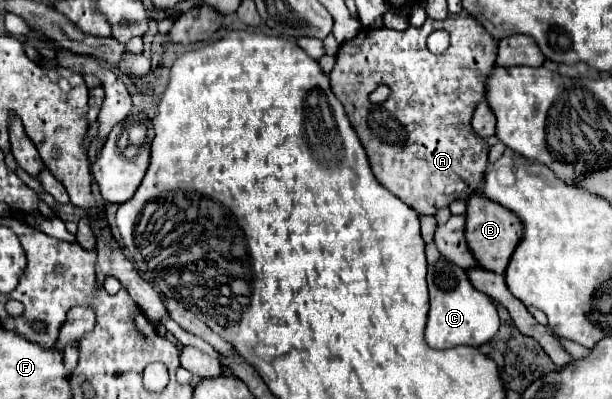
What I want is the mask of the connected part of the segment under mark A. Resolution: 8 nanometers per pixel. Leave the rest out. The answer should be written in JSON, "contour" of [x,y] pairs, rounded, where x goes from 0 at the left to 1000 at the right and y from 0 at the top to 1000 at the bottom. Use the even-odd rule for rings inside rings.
{"contour":[[[732,43],[725,53],[699,48],[693,68],[670,68],[663,78],[592,73],[585,93],[556,113],[549,163],[539,178],[542,233],[562,263],[565,288],[598,373],[608,434],[618,459],[637,484],[654,494],[663,514],[680,524],[686,539],[709,539],[716,524],[732,519],[742,499],[765,499],[791,449],[797,414],[797,358],[781,343],[768,313],[778,263],[794,238],[794,193],[807,173],[814,113],[804,88],[771,43]],[[706,73],[735,83],[735,118],[722,138],[706,138],[696,118],[696,98]],[[618,213],[634,213],[637,238],[621,263],[608,263],[601,248]]]}

